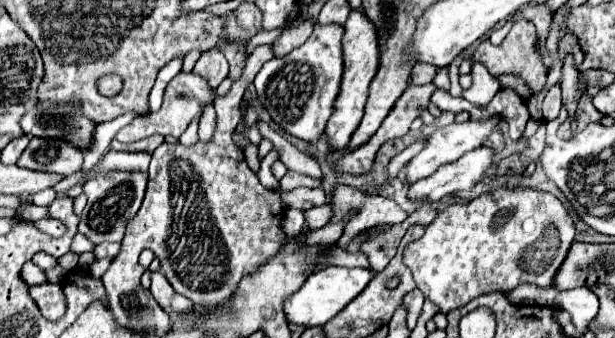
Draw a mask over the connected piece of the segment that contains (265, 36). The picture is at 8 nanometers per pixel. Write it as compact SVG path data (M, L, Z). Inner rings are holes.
M262 30L260 34L256 34L256 38L252 38L252 42L246 46L246 56L252 54L252 50L254 50L256 46L260 46L260 44L272 44L272 42L280 36L280 32L282 32L282 30L272 30L272 32Z

